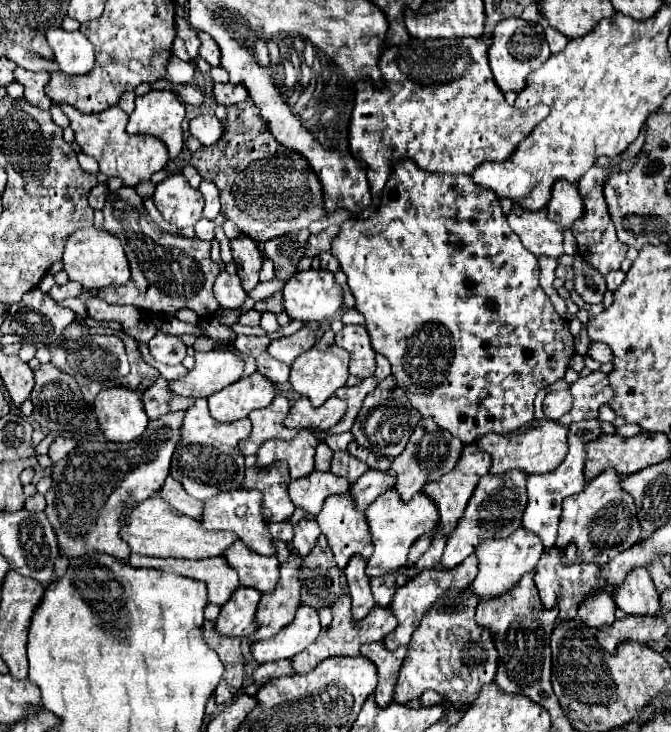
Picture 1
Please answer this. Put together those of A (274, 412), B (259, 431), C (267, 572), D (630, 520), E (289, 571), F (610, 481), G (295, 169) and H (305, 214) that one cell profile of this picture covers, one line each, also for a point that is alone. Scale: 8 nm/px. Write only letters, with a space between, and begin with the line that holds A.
A B
C
D F
E
G H

